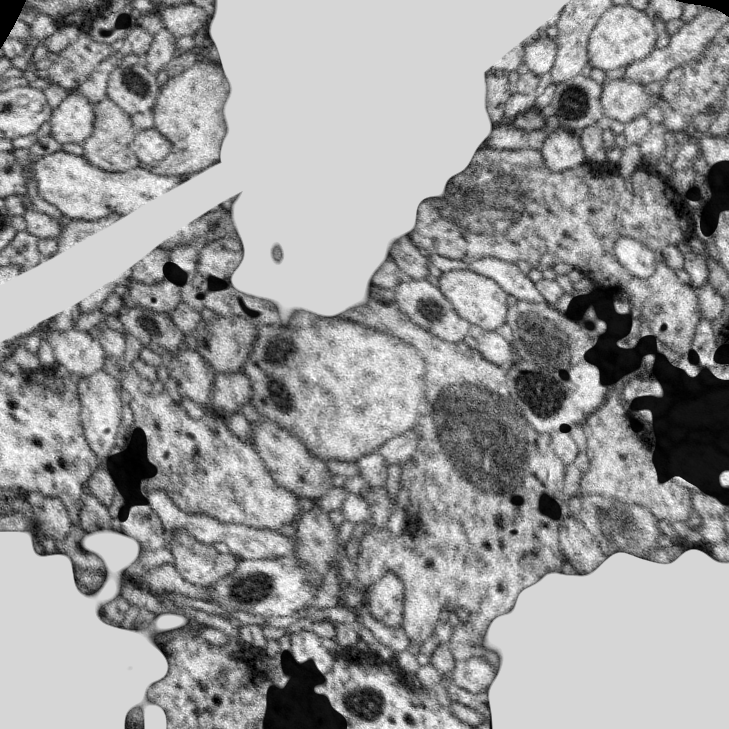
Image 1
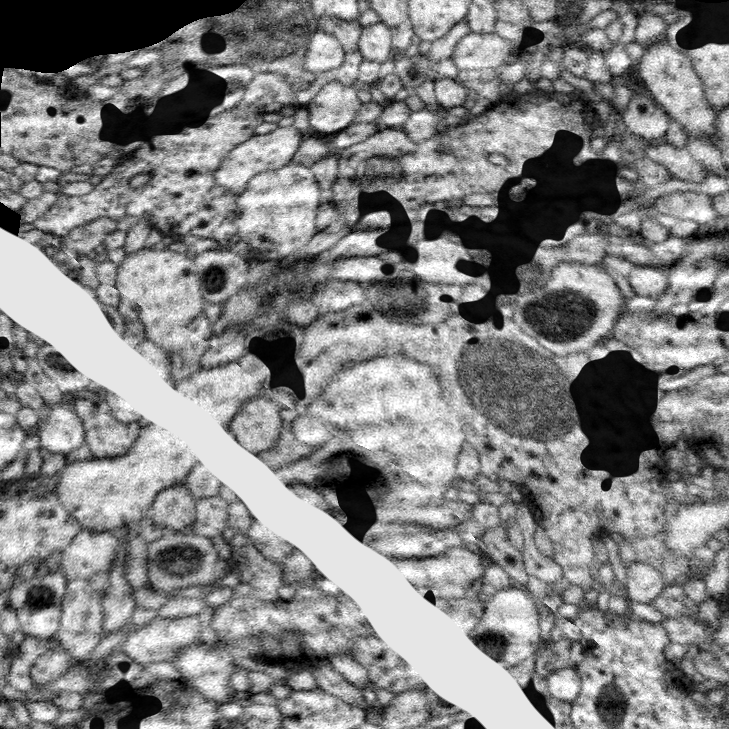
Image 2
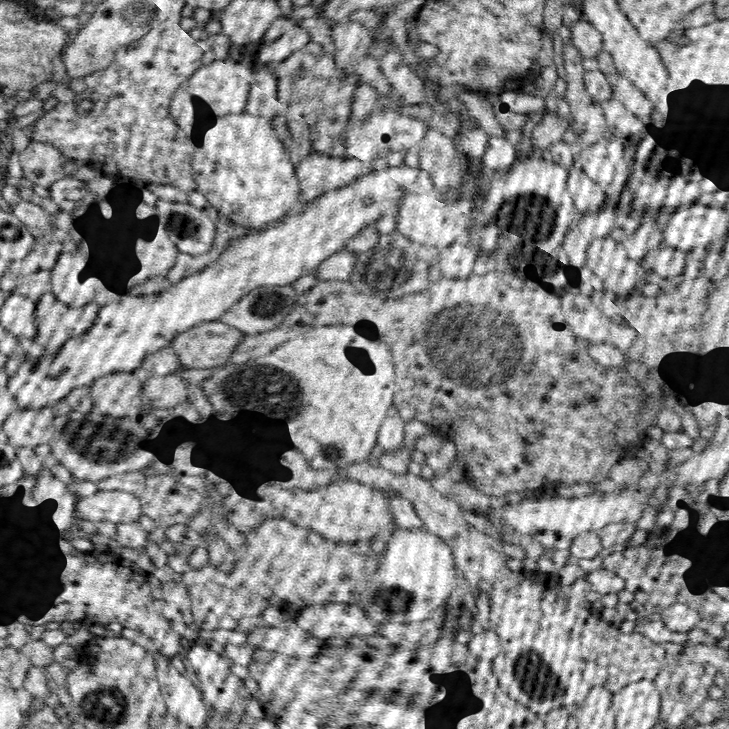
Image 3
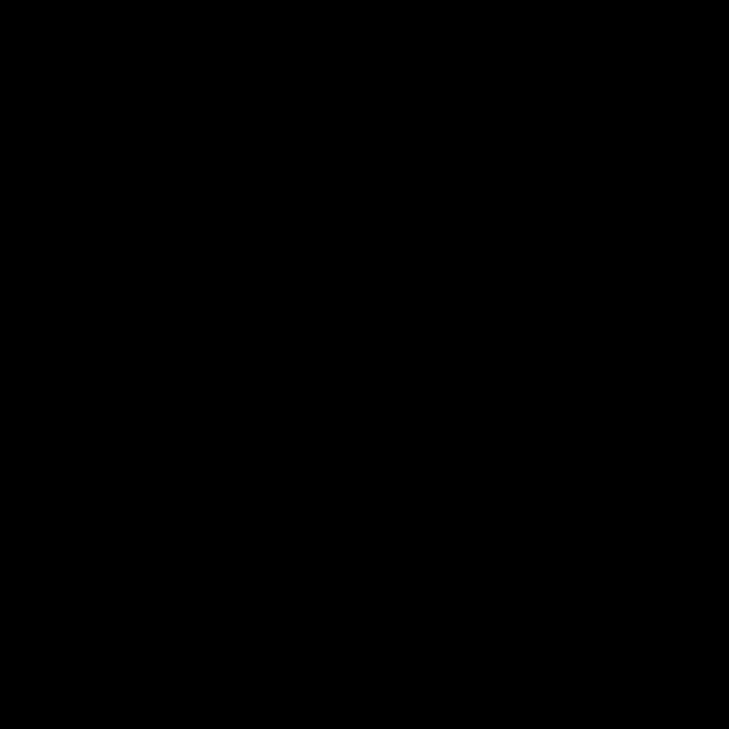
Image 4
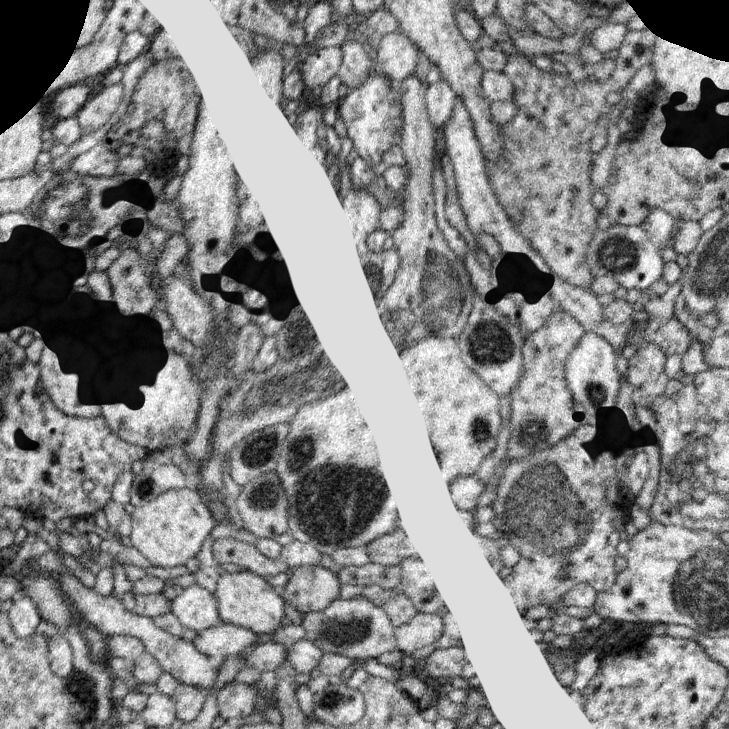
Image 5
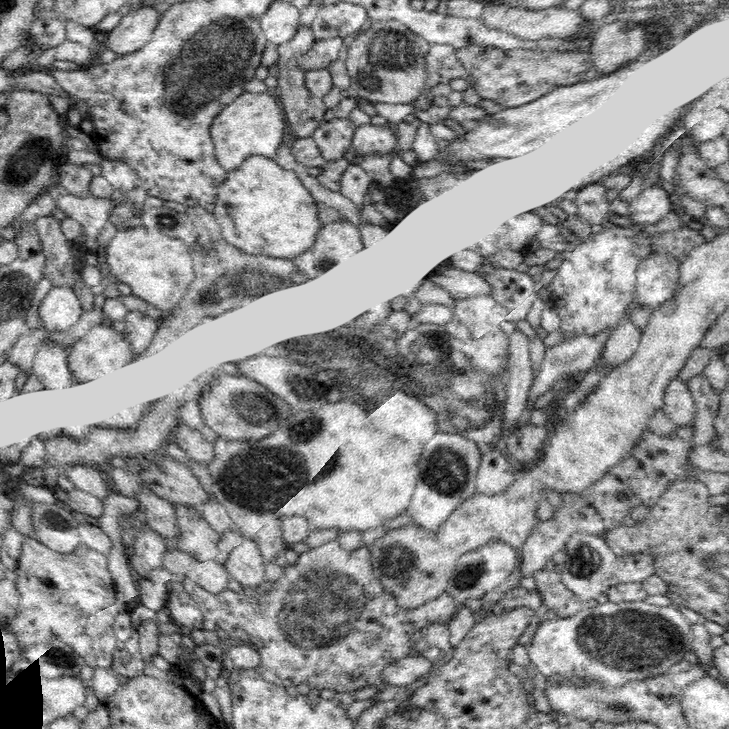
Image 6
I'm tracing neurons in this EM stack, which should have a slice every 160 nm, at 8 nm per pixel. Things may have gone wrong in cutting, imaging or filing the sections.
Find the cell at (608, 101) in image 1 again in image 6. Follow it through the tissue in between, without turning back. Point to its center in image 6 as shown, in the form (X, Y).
(554, 22)

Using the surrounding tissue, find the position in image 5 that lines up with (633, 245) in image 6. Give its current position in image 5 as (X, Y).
(372, 72)

